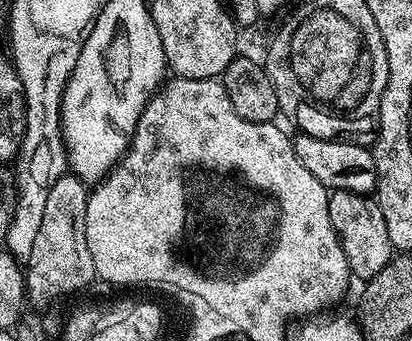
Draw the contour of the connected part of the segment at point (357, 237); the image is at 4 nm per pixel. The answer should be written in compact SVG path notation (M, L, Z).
M333 190L329 193L329 213L350 273L356 279L358 276L361 282L375 278L375 274L379 274L379 270L383 270L383 266L387 266L389 259L395 255L391 238L387 238L387 221L383 219L383 210L379 210L376 199L372 195Z

